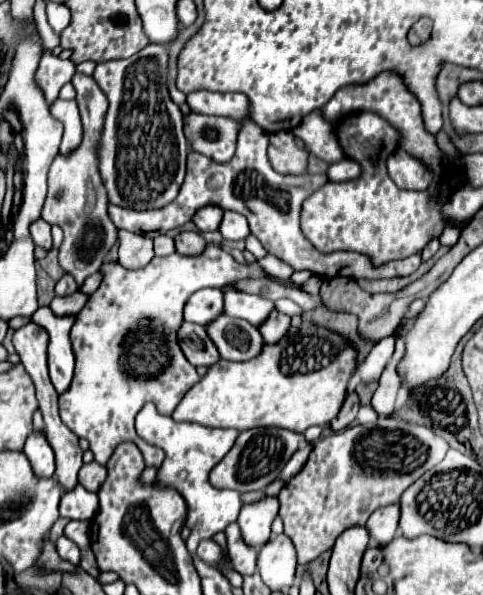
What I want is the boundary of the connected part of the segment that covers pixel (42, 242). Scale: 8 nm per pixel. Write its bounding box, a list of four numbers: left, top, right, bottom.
[30,219,52,251]

